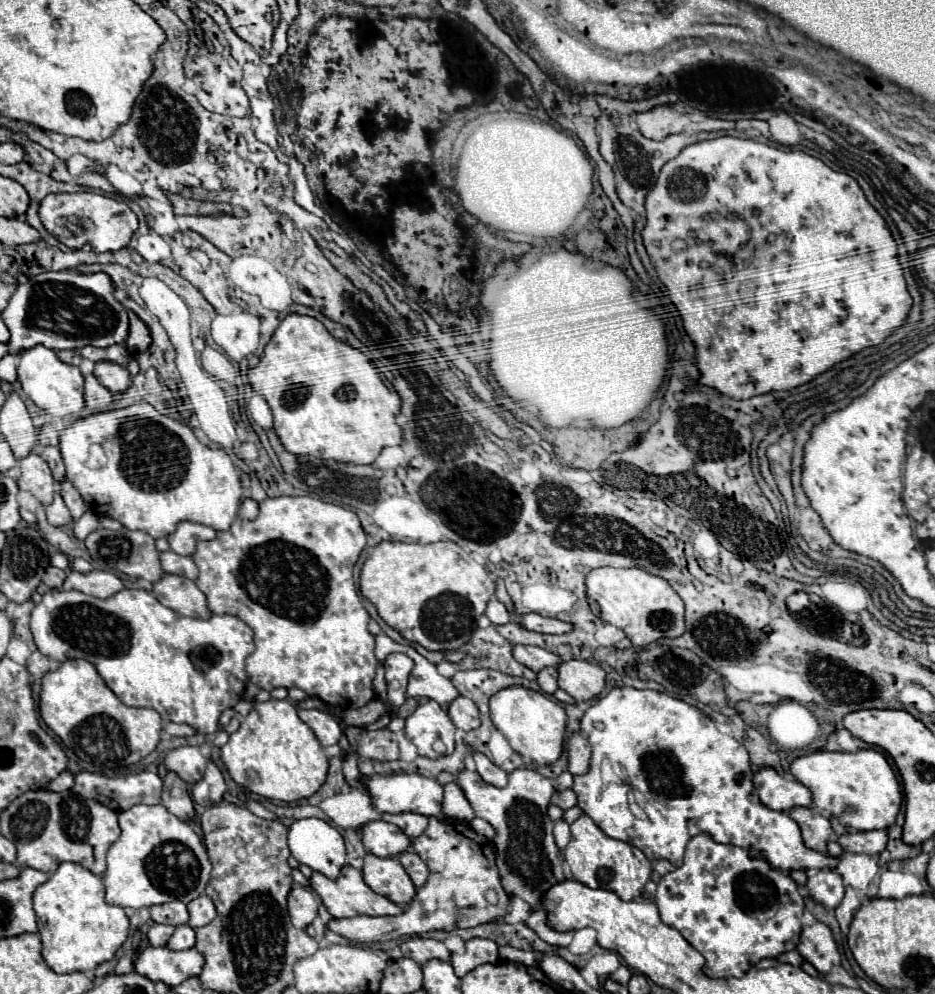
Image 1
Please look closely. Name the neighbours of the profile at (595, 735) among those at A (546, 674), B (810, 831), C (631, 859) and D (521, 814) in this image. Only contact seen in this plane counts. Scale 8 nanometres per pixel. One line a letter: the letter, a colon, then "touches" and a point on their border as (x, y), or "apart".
A: apart
B: touches (801, 836)
C: touches (615, 838)
D: apart

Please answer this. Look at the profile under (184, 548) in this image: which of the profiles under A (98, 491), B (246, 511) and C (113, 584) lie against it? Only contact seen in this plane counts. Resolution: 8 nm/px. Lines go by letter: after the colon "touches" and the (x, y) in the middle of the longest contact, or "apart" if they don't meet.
A: touches (192, 522)
B: apart
C: apart

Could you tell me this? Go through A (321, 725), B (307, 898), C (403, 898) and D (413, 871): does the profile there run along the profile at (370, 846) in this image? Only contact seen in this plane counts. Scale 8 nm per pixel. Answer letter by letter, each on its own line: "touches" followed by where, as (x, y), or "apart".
A: apart
B: apart
C: touches (380, 855)
D: touches (401, 852)

